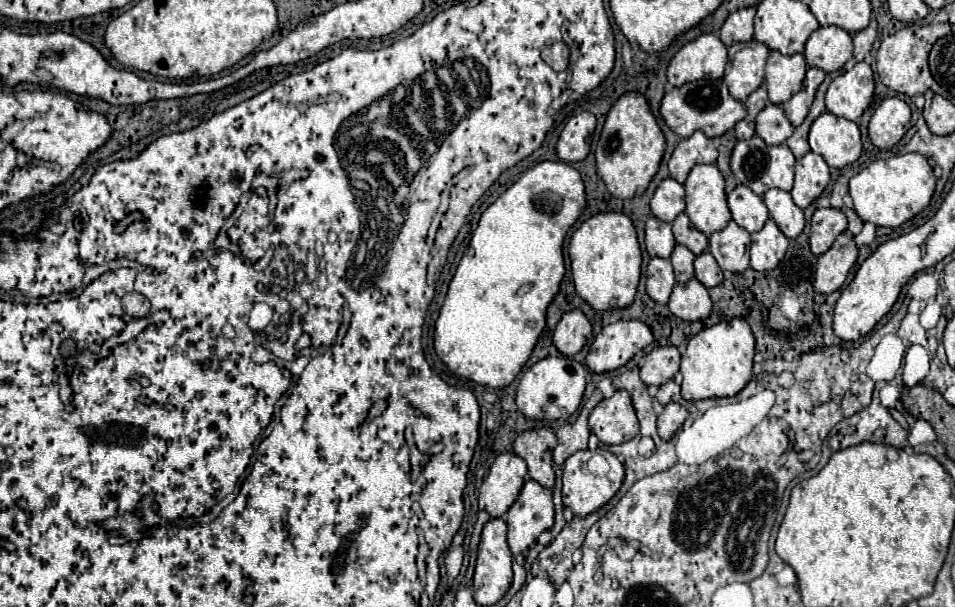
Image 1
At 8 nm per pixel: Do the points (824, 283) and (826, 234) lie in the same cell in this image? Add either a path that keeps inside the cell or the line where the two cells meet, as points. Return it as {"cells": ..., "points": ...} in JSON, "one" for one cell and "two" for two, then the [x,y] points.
{"cells":"two","points":[[817,257],[827,252],[834,243],[834,240],[847,229]]}

